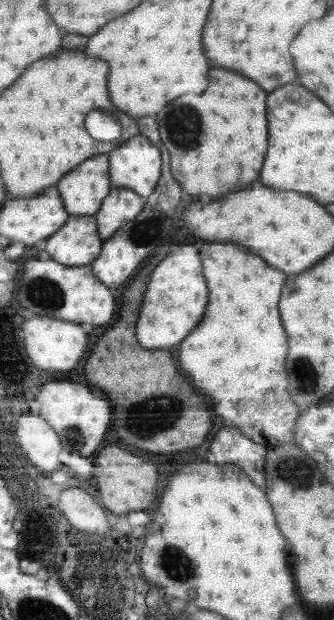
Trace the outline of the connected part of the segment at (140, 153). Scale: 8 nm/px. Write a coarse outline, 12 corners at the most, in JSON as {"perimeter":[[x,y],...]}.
{"perimeter":[[139,134],[108,153],[113,185],[148,198],[159,148]]}

